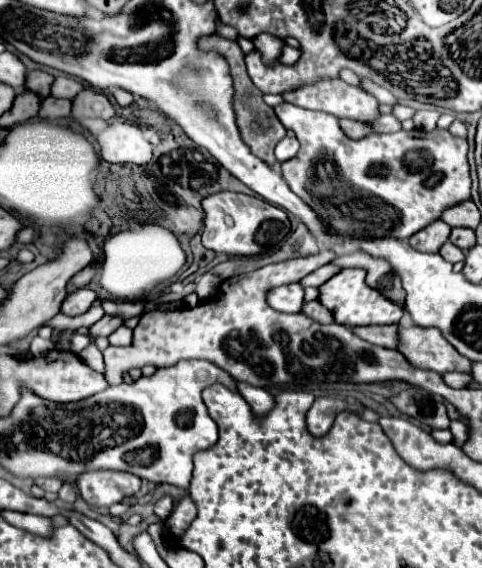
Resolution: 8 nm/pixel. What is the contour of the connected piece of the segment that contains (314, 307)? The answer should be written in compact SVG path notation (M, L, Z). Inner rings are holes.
M318 300L306 302L306 304L302 306L302 314L306 314L308 318L314 318L316 322L322 322L322 324L330 324L330 322L334 322L332 314L330 314Z

